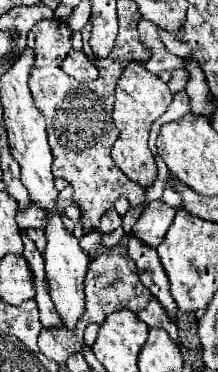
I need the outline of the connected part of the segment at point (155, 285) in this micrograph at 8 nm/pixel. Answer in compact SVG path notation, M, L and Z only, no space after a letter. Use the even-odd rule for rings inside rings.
M129 236L127 248L129 248L129 256L137 264L139 278L141 278L143 286L151 290L151 294L161 302L161 306L167 310L169 318L175 322L177 304L173 302L173 296L169 292L169 280L167 280L167 274L159 262L155 248L141 244L135 236Z

